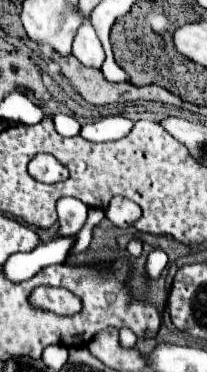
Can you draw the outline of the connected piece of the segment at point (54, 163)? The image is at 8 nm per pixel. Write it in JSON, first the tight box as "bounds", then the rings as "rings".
{"bounds":[28,154,68,184],"rings":[[[37,154],[28,164],[32,178],[44,184],[54,184],[68,178],[68,170],[53,155]]]}

